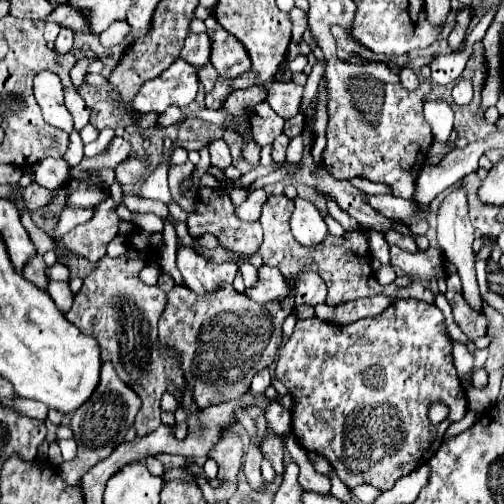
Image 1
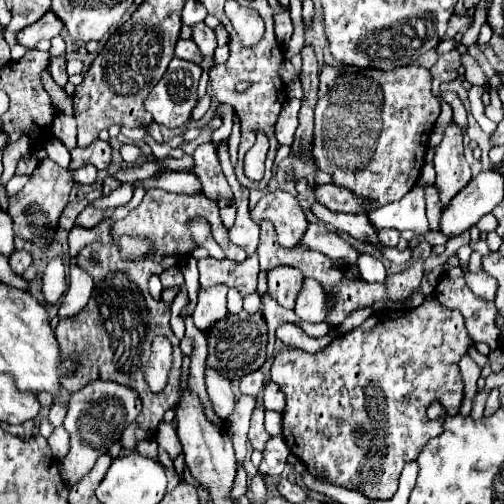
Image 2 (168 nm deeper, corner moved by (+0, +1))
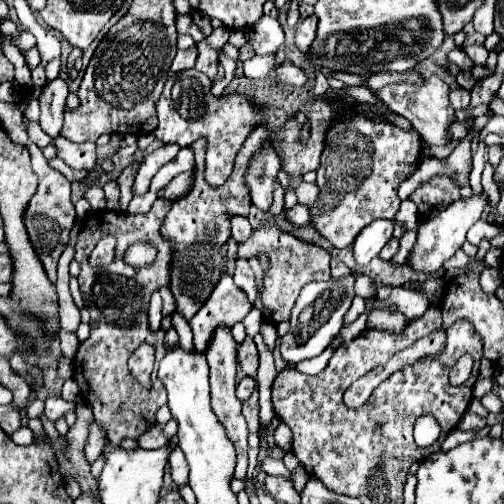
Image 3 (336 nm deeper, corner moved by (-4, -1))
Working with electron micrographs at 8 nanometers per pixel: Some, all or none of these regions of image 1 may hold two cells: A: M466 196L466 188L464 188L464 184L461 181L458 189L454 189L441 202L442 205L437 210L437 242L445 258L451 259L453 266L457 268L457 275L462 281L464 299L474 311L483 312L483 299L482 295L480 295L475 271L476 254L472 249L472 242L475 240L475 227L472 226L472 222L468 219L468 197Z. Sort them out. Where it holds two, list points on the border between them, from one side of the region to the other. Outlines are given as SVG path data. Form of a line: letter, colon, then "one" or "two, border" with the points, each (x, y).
A: one

